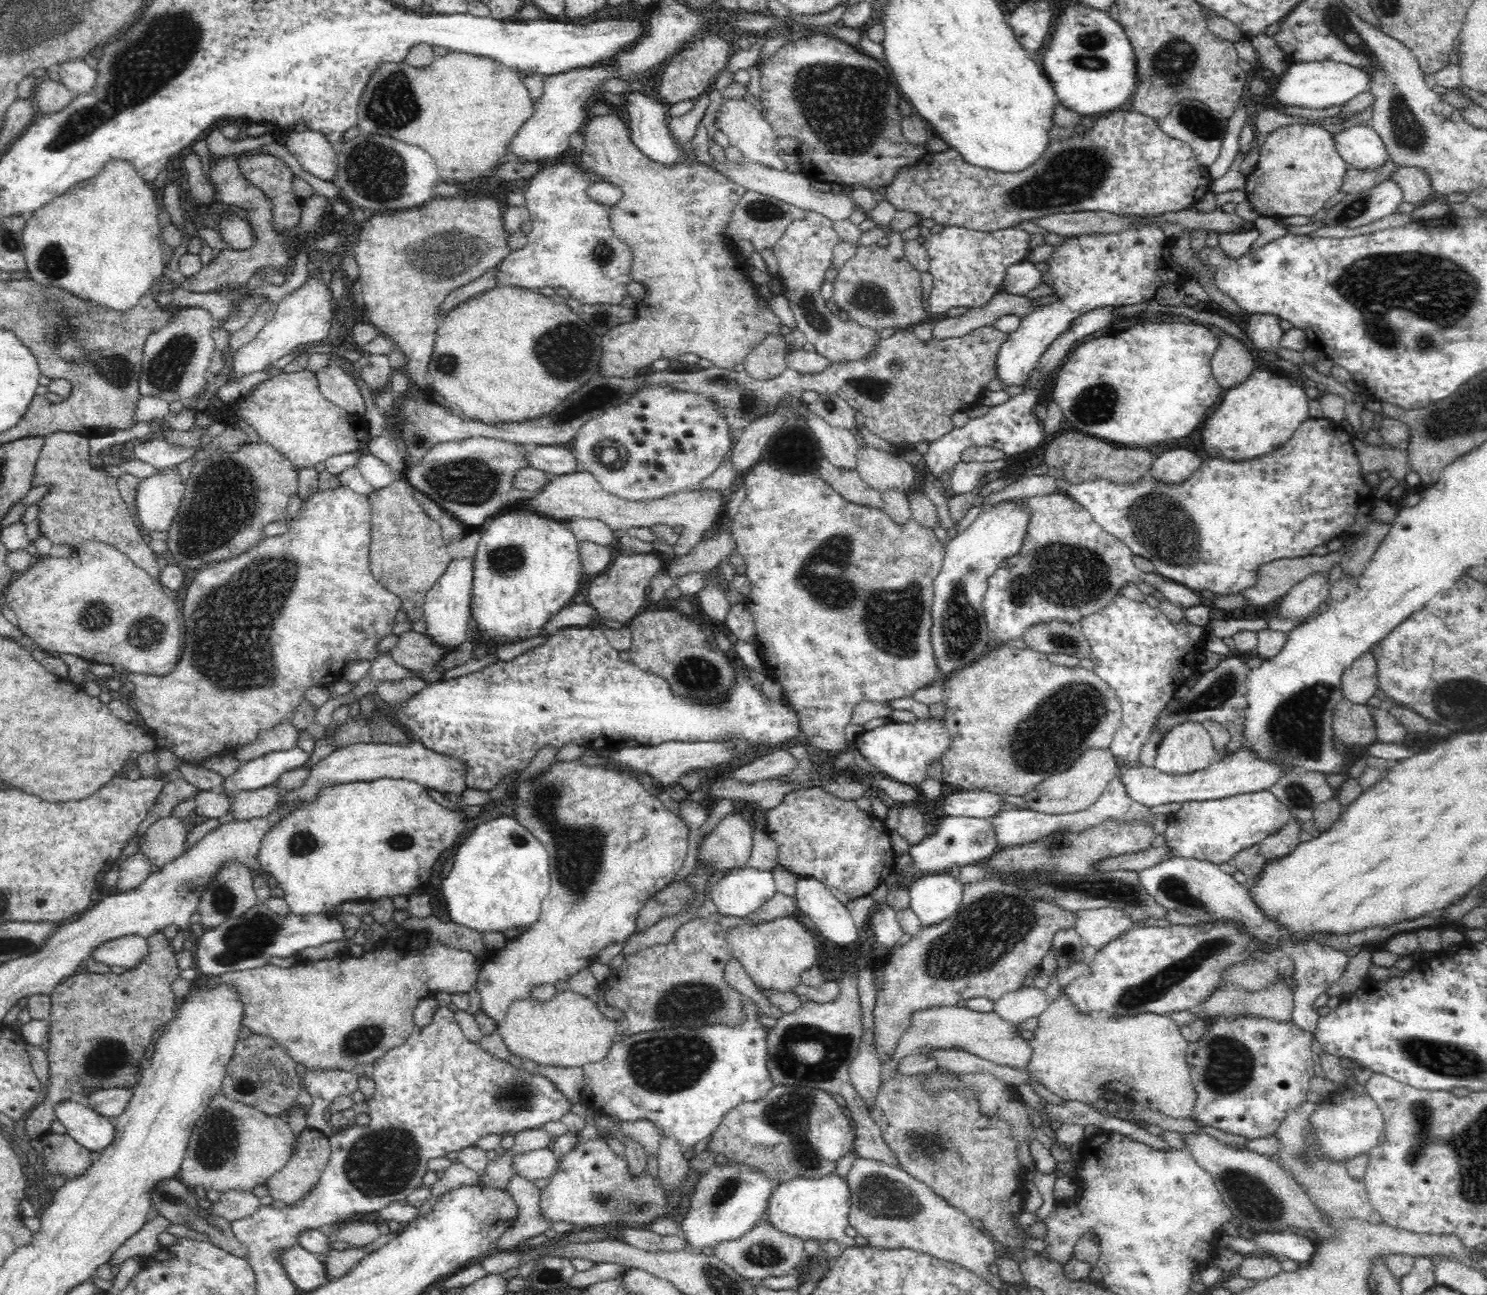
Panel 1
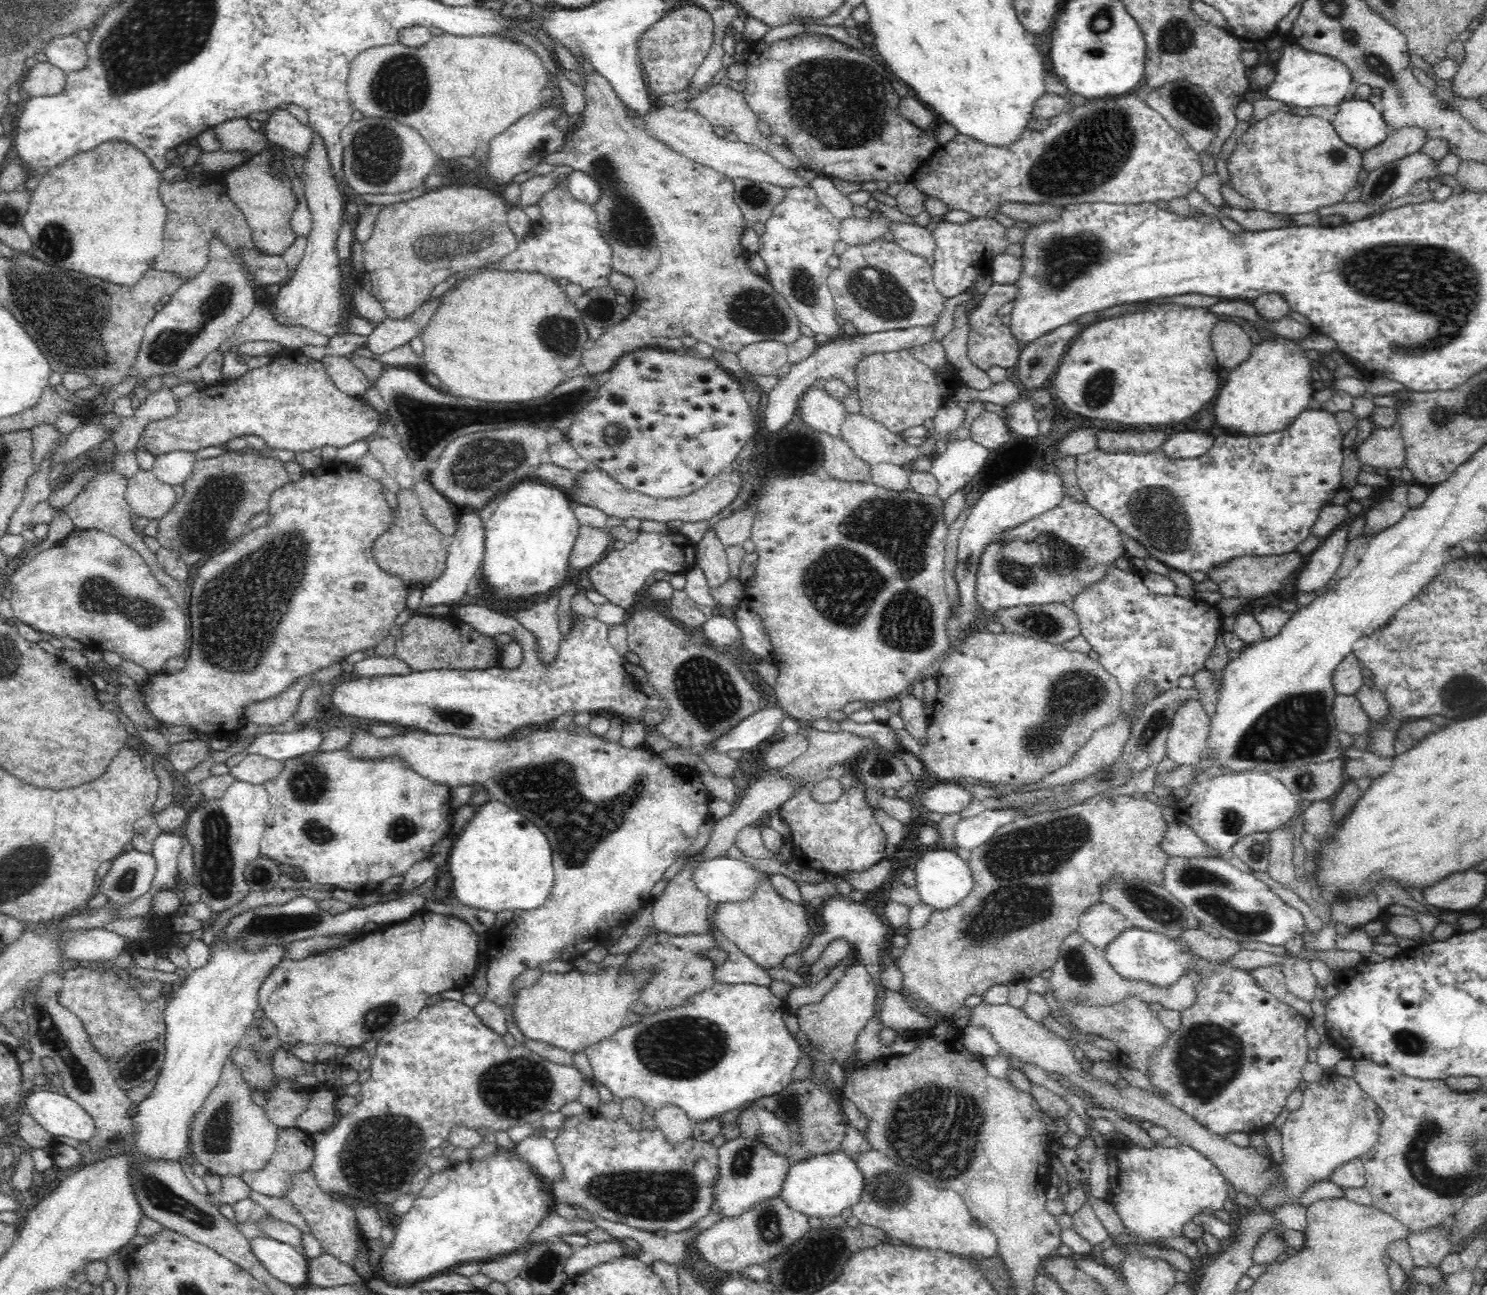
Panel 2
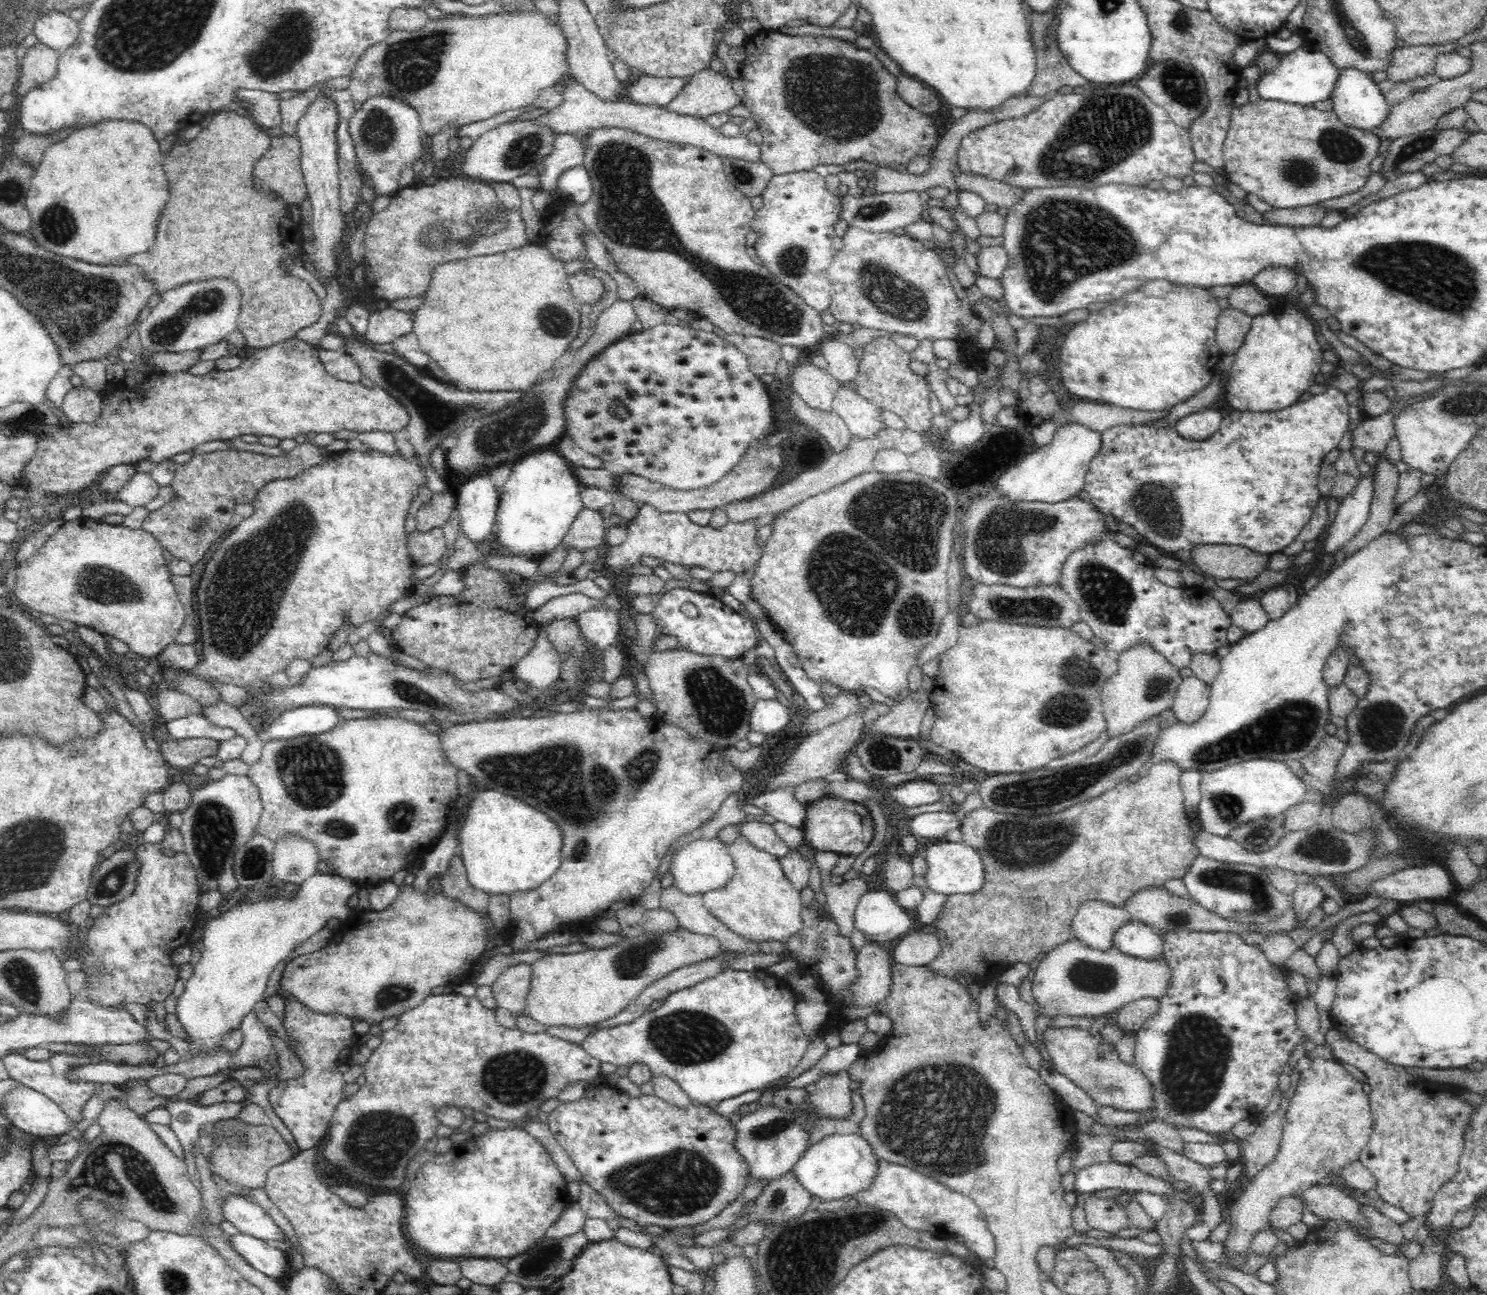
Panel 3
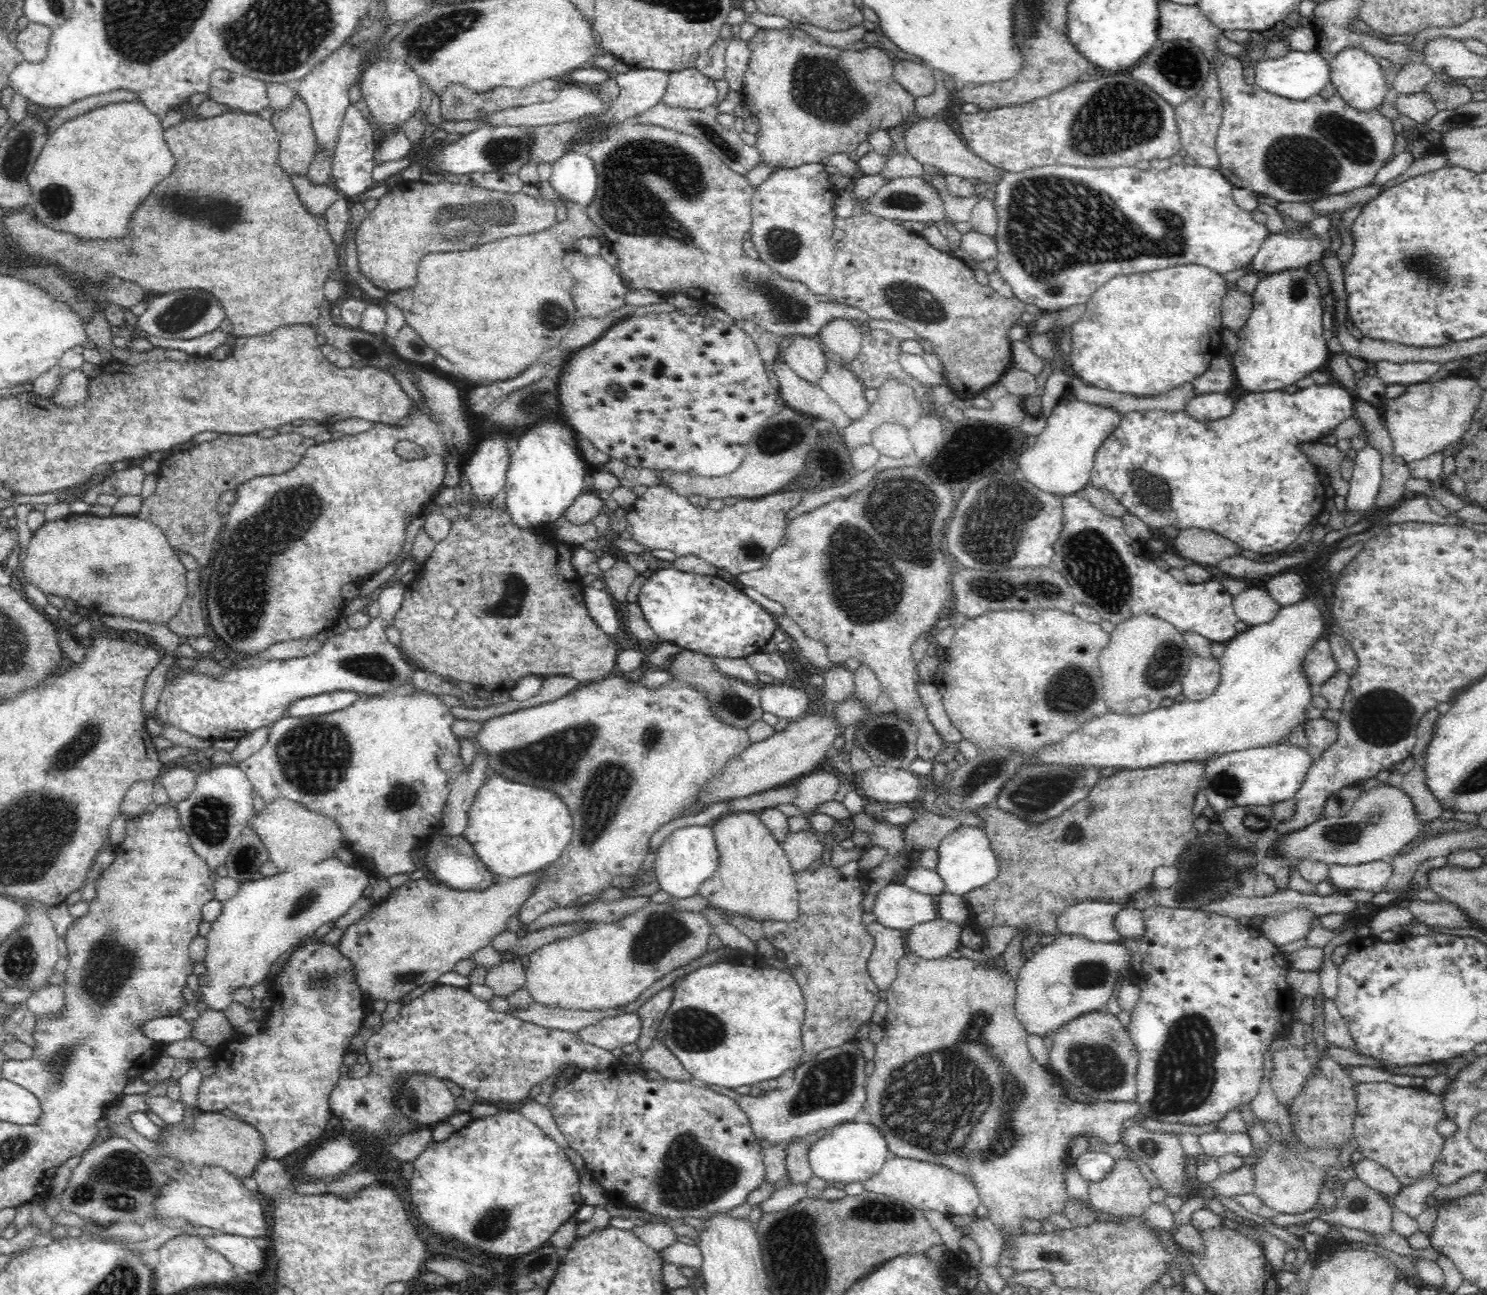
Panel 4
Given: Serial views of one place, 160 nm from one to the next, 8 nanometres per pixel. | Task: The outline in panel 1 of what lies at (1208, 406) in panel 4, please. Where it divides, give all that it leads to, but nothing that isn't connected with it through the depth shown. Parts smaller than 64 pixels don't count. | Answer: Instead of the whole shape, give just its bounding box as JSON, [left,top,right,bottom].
[1150,448,1203,483]

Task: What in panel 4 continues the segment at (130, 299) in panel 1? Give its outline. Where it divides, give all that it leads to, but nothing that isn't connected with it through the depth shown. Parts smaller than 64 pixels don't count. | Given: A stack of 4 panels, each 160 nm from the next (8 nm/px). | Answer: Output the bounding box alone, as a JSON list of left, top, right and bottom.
[28,101,174,239]

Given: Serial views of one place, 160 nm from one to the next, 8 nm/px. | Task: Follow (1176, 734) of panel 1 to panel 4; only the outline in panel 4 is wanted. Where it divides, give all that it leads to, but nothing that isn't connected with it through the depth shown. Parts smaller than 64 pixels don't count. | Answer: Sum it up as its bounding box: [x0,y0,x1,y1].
[1181,655,1222,701]

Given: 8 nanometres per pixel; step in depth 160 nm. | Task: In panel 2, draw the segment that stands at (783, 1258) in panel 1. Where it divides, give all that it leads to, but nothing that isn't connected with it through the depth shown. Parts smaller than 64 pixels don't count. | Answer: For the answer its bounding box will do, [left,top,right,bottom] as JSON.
[696,1195,808,1275]

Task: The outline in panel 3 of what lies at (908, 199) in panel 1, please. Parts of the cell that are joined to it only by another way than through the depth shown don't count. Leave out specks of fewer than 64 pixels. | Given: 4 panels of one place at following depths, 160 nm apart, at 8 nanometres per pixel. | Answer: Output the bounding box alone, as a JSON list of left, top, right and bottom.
[956,82,1196,188]

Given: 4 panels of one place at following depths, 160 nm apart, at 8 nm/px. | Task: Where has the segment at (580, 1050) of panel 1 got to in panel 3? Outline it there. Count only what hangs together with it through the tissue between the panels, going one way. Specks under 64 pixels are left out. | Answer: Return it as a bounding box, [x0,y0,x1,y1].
[526,926,722,1026]

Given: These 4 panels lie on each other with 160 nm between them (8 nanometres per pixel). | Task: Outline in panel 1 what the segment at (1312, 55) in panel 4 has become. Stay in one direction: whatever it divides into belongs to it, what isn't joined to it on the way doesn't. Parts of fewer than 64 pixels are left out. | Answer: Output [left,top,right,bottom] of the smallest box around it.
[1274,60,1370,108]

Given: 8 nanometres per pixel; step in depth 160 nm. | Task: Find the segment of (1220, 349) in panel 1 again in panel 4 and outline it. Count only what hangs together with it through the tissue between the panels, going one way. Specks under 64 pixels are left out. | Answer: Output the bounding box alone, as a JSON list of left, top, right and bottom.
[1223,287,1253,332]

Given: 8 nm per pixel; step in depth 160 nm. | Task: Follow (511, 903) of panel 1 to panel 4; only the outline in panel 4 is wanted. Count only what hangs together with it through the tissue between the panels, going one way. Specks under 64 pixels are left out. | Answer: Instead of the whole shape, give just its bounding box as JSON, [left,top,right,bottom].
[463,772,573,877]

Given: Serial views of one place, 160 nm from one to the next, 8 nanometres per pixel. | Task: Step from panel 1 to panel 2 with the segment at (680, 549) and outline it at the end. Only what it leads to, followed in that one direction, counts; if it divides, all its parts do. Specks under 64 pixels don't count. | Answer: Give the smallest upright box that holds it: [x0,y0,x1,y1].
[569,467,744,523]

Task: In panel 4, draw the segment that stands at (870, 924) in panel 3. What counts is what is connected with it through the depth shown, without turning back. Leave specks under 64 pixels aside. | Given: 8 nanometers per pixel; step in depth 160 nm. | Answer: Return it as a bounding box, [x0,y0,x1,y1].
[871,882,938,931]

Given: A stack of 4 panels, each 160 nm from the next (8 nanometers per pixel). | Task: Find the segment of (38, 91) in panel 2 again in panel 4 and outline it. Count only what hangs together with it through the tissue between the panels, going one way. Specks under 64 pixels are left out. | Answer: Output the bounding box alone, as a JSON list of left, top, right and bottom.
[14,21,51,62]

